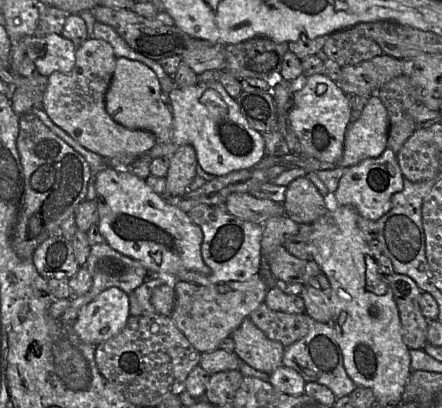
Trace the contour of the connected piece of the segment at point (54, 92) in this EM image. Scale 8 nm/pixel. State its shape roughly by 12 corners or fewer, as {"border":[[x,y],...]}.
{"border":[[88,38],[43,96],[50,119],[104,158],[158,143],[105,108],[117,57]]}

